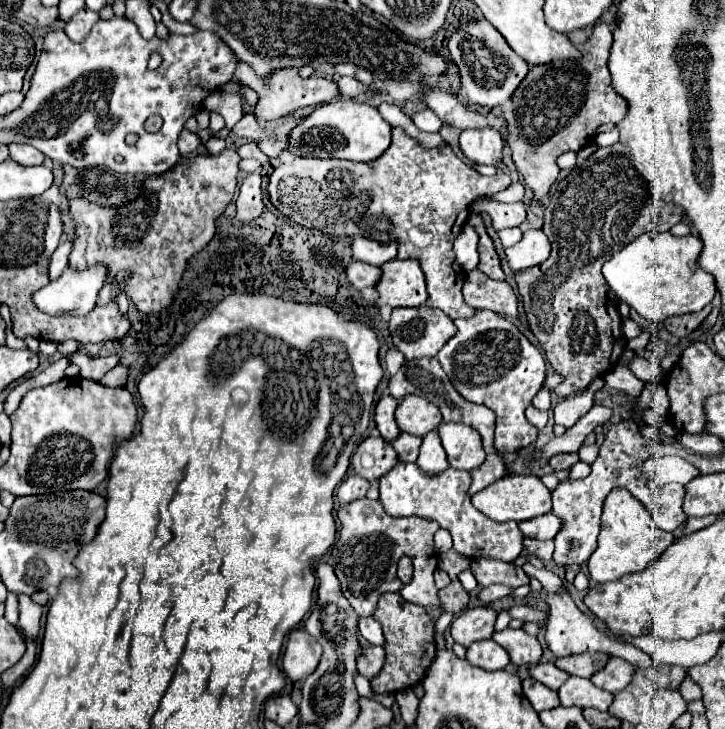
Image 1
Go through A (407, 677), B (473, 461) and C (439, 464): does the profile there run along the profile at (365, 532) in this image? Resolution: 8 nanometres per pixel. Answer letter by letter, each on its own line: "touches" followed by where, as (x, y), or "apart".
A: touches (407, 601)
B: apart
C: apart

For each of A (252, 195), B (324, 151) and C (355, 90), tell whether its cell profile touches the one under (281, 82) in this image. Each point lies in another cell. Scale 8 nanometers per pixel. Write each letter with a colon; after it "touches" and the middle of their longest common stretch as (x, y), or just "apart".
A: apart
B: touches (328, 101)
C: touches (339, 89)

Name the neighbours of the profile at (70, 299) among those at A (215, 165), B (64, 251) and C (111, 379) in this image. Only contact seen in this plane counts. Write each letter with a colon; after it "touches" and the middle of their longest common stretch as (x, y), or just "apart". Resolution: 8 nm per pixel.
A: touches (92, 265)
B: touches (60, 275)
C: apart

